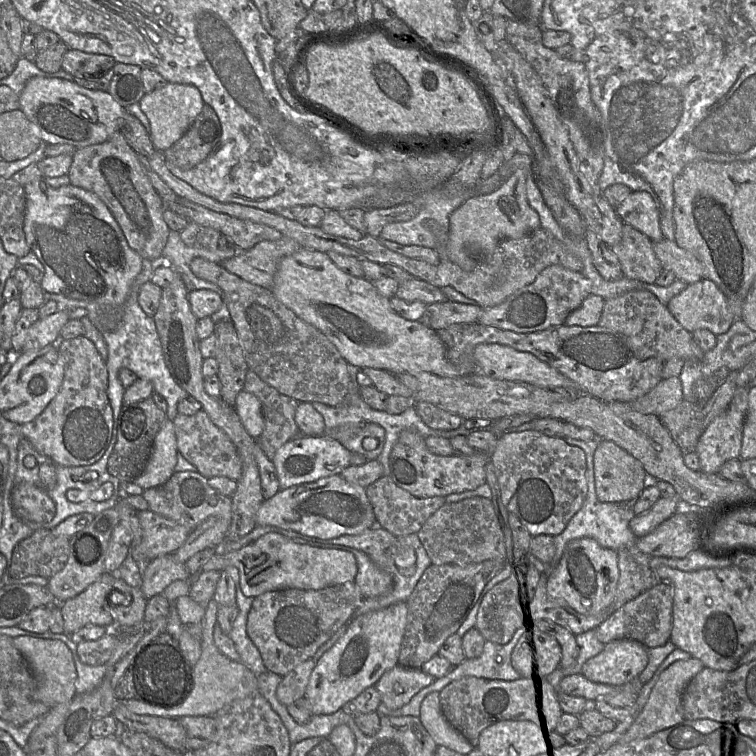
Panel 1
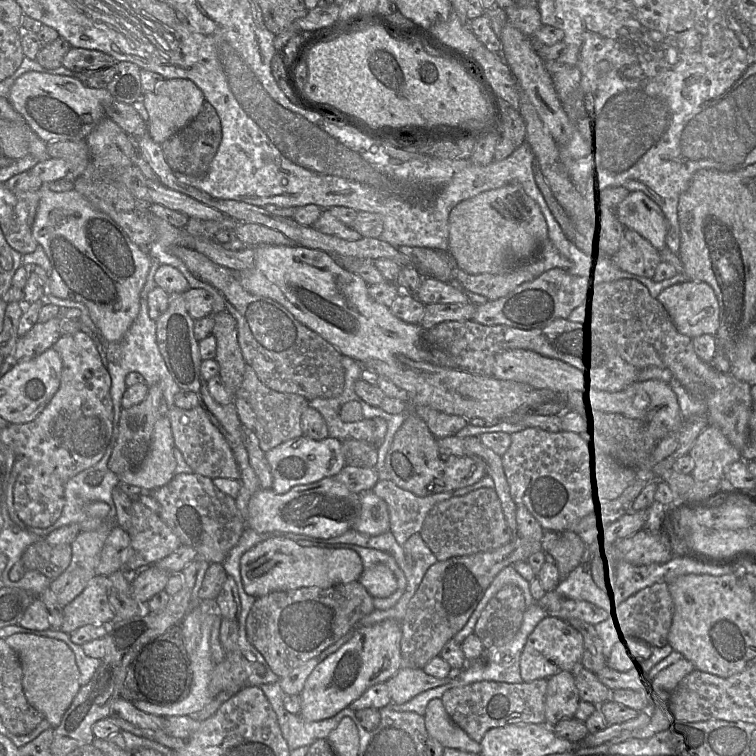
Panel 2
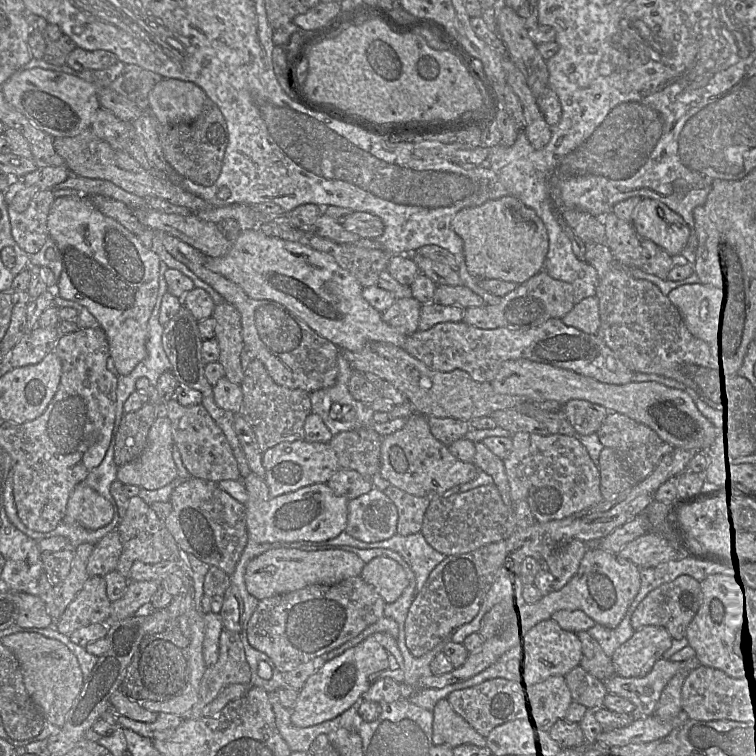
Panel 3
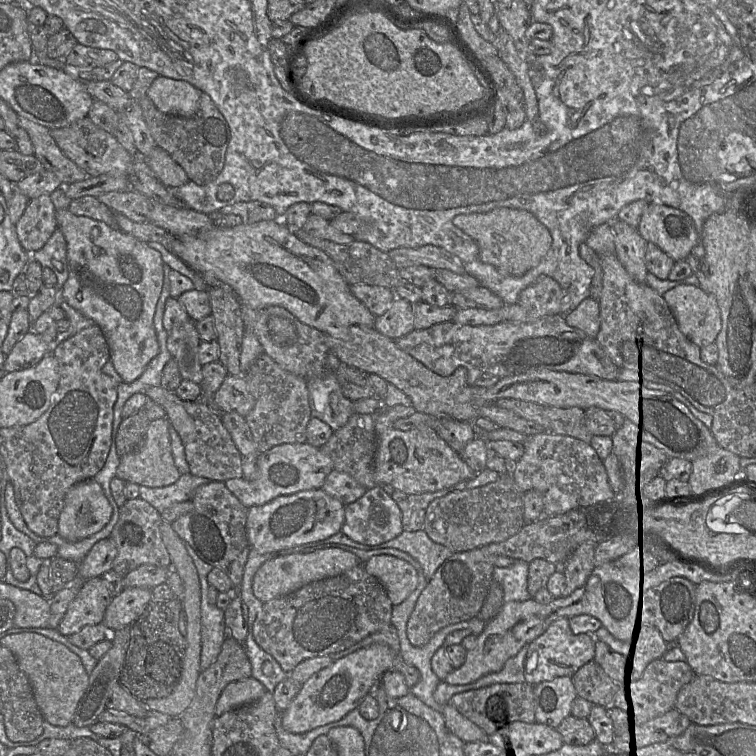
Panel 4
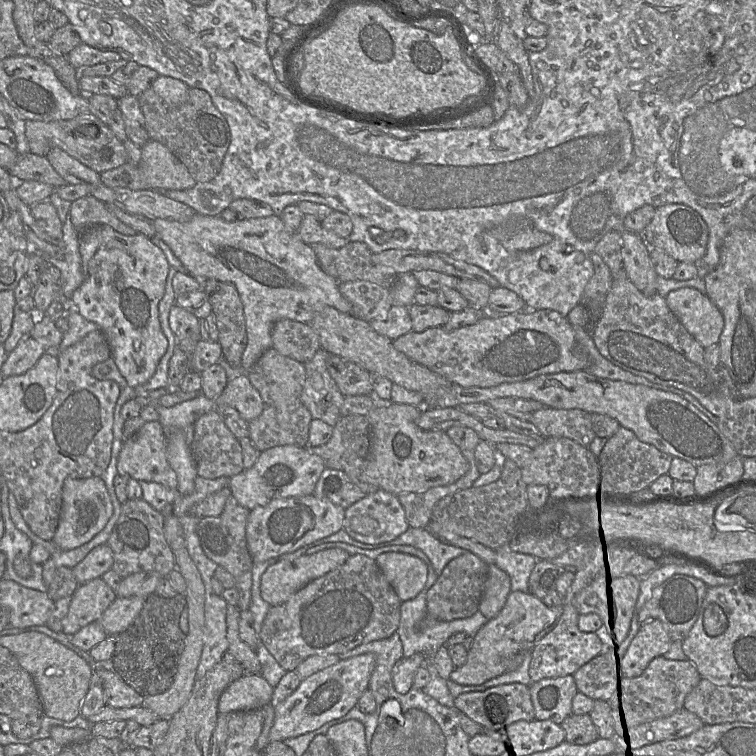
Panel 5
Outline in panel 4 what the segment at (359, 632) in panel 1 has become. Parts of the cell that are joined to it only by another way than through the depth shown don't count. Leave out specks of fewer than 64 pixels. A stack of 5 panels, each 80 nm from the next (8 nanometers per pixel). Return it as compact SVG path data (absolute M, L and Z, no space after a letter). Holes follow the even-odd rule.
M372 644L334 660L301 685L295 698L282 712L284 729L291 733L305 733L341 719L354 708L358 708L363 698L372 692L387 671L402 673L410 688L420 679L420 673L416 667L406 663L400 652L383 644Z

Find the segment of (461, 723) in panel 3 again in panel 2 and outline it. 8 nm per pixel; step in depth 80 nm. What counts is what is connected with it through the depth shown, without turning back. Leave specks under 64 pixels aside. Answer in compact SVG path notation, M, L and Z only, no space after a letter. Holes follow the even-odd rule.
M434 698L428 703L424 718L428 733L439 741L443 747L476 754L480 753L480 742L473 740L462 728L453 722L441 699Z

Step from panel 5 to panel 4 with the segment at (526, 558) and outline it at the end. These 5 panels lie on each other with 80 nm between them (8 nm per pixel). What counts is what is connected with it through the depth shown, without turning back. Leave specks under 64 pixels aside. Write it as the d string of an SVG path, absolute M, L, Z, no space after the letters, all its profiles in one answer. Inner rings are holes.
M515 560L511 566L505 568L495 568L493 581L501 585L504 603L532 598L528 591L528 570L529 563L523 560Z

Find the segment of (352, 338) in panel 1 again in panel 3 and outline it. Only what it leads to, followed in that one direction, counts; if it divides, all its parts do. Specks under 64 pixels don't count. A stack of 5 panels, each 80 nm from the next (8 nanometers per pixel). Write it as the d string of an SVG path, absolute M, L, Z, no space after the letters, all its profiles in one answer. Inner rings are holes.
M258 228L244 230L244 231L241 231L239 236L231 243L231 247L225 255L223 255L221 257L216 257L216 258L206 257L205 267L215 273L222 275L223 277L227 278L228 280L230 280L233 283L240 286L244 290L244 292L252 299L271 300L271 301L281 304L286 309L288 309L290 312L292 312L294 315L296 315L301 320L303 320L317 334L326 338L327 340L332 342L334 345L336 345L340 349L340 352L341 352L341 350L360 351L361 349L363 349L363 347L368 342L372 342L372 341L387 342L387 343L391 343L395 346L398 346L400 348L403 348L405 345L407 336L400 333L398 330L396 330L392 326L388 325L382 319L382 313L379 312L378 310L376 310L374 307L372 307L364 299L364 297L362 295L363 286L359 283L359 281L351 273L342 269L337 264L337 262L334 260L334 258L332 256L330 256L326 253L317 251L317 250L315 250L309 246L303 245L299 242L284 240L284 239L274 237L274 236L268 236L268 235L264 234Z

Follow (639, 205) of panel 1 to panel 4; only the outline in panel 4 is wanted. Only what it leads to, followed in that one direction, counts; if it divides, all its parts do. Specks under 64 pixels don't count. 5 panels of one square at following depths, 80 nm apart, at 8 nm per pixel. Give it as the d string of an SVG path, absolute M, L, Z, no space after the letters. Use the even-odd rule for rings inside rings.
M650 203L637 230L646 242L656 244L676 262L686 259L699 242L691 216L664 204Z

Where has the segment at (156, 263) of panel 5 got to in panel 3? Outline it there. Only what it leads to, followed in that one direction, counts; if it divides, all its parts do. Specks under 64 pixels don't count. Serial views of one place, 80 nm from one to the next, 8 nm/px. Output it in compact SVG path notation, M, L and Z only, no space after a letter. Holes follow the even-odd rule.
M87 196L55 198L47 219L49 238L58 250L62 265L55 295L85 307L104 331L110 358L119 375L128 375L147 356L148 321L159 289L160 257L116 220L103 215Z

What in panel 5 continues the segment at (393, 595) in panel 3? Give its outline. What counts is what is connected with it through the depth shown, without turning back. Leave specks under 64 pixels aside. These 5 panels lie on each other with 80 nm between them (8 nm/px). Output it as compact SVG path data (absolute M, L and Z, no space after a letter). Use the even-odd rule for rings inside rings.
M399 552L380 554L377 566L402 602L415 598L424 588L428 567L421 559Z

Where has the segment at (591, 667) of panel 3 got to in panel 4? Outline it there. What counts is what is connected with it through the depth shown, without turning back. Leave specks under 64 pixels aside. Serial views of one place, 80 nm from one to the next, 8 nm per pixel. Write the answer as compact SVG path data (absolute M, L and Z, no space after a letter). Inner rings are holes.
M596 640L593 660L621 686L633 678L633 666L629 663L629 655L616 652L600 640Z

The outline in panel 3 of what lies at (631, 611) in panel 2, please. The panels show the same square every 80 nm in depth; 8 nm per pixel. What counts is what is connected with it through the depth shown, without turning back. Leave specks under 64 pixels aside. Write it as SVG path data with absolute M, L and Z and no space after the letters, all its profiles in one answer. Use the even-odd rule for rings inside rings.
M679 576L650 591L630 614L633 629L661 626L672 639L682 639L694 616L691 579Z

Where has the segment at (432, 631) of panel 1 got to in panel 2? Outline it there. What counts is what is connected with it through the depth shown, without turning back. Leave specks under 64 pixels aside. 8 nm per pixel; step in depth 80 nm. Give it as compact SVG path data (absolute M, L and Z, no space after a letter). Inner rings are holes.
M515 537L510 543L491 551L433 564L410 599L401 621L402 667L423 668L438 656L444 644L467 623L496 575L506 566L527 561L532 554L540 551L541 542Z

